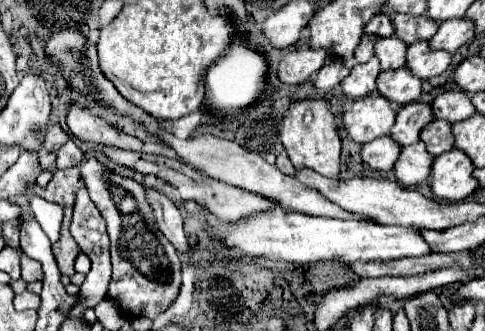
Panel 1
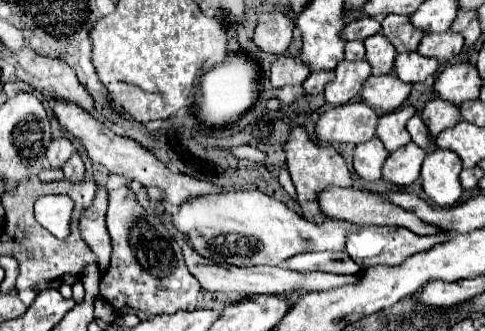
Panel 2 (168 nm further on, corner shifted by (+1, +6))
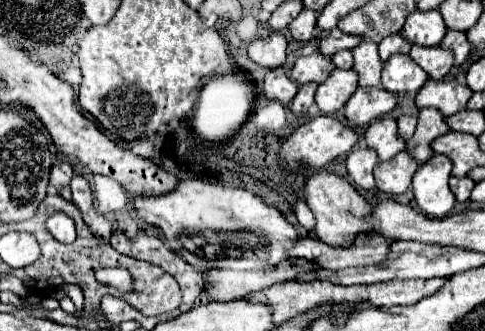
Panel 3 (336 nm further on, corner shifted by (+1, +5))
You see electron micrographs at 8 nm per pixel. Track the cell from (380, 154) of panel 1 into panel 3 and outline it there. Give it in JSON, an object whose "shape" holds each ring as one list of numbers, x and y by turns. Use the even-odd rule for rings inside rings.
{"shape":[[357,147,347,155,347,173,355,181,355,185,363,189,373,189,373,167,379,163,377,153,369,147]]}

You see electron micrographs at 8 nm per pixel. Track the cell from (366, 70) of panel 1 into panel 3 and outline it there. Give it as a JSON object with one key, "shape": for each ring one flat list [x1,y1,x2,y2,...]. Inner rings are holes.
{"shape":[[333,71,325,83,317,87,315,103,323,115,337,113,357,89,357,71]]}

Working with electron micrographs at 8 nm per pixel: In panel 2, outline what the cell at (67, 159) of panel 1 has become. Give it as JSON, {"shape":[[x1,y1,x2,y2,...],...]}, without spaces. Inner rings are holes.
{"shape":[[75,152,69,162,63,166,63,172,65,172,65,178,69,182,83,182,85,180,85,168,83,168,83,162,81,162,81,156]]}

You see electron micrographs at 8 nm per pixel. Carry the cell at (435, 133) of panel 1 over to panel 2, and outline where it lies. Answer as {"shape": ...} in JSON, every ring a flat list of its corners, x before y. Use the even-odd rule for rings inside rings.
{"shape":[[415,114,409,122,407,122,407,132,411,134,411,140,421,146,423,150,433,150,435,148,435,142,429,138,429,130,427,126,421,122,421,116]]}

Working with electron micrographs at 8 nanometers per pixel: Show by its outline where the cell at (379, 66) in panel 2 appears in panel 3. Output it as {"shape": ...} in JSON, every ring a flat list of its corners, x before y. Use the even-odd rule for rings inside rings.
{"shape":[[363,41,357,49,353,49,353,69,359,73,359,85,367,87,377,87,381,83,381,67,383,61,377,51,377,43,373,41]]}

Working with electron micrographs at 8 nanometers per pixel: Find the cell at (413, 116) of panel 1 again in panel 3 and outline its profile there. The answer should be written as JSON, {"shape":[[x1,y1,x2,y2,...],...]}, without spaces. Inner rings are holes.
{"shape":[[389,117,371,123,369,129,365,131,365,141,371,149,377,151,379,161,387,161,405,149,405,139,397,135,397,121]]}

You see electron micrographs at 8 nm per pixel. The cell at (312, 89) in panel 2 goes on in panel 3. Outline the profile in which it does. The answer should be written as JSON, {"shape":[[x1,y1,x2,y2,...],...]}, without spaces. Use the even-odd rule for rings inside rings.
{"shape":[[305,83,299,87,295,99,289,105,295,115,305,115,309,111,309,107,313,105,313,99,315,99,315,89,317,89,317,83]]}

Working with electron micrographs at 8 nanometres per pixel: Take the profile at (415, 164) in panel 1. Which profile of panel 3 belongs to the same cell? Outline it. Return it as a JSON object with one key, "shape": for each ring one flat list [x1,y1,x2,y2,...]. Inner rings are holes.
{"shape":[[409,151,397,153,389,161,381,161,375,167,375,183,377,189,389,195,405,193,411,187,411,179,417,171,419,163,409,155]]}

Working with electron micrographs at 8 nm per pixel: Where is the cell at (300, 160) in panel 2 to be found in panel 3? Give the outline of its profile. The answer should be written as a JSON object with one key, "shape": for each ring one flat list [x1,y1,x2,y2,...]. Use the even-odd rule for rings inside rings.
{"shape":[[317,169,313,173,307,173,307,179,303,183,303,193,309,209,315,215,315,235,333,247,347,247,353,243,357,233,367,233,371,227,363,221,365,215,369,215,371,205,355,191,355,187,341,175,325,169]]}

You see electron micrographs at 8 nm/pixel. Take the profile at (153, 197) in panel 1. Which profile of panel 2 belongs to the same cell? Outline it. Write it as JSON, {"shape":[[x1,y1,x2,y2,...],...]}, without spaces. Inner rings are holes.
{"shape":[[189,244,183,246,183,256,187,262,187,268,191,274,199,280,203,290,209,292,235,292,235,294,289,294,293,290,299,292,319,292,319,290,329,290,337,286,347,286,347,284,357,284,359,274,327,274,327,272,291,272,287,268,279,266,251,266,251,268,237,268,237,266,221,266,215,264,207,258,201,258]]}

